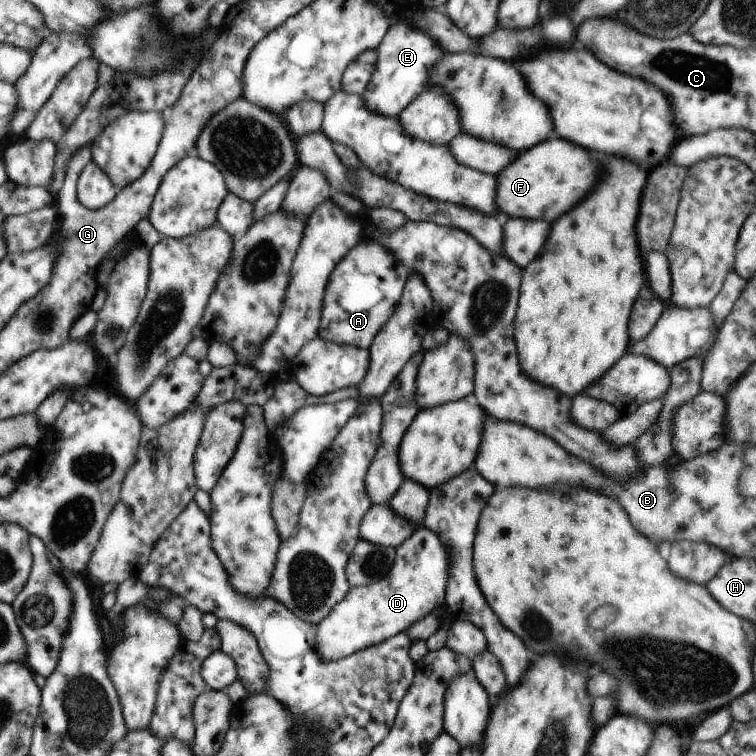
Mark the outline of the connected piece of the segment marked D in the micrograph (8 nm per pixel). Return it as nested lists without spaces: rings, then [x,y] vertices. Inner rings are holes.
[[[420,528],[408,540],[404,540],[395,552],[396,562],[386,580],[370,586],[350,588],[344,599],[330,610],[326,619],[316,625],[316,648],[322,660],[340,660],[381,644],[444,602],[448,554],[440,538],[434,538],[432,530]]]

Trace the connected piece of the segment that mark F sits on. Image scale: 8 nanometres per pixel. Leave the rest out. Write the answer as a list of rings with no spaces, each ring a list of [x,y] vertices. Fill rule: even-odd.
[[[554,138],[522,152],[500,172],[500,192],[496,196],[496,206],[502,210],[504,217],[508,214],[512,218],[536,218],[554,222],[560,214],[578,204],[596,182],[598,162],[590,160],[588,152],[584,152],[580,146]]]

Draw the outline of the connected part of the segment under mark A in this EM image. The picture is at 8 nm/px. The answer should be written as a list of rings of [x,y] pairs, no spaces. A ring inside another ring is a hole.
[[[364,237],[330,274],[317,336],[326,342],[369,349],[378,332],[394,314],[409,274],[410,270],[384,246]]]

